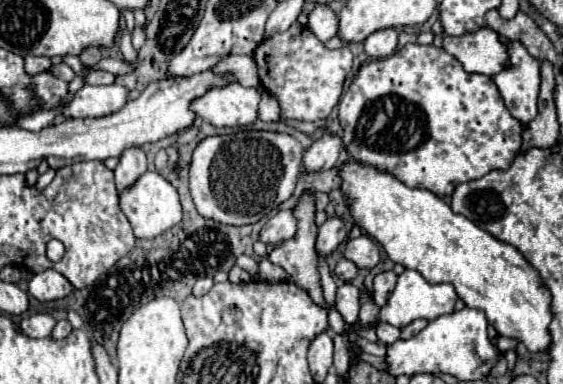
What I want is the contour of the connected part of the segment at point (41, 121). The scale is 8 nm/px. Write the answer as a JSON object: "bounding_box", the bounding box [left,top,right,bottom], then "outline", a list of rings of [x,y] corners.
{"bounding_box":[17,107,61,131],"outline":[[[61,107],[51,109],[51,111],[37,111],[37,113],[33,113],[33,115],[19,117],[19,119],[17,119],[17,125],[19,125],[21,129],[27,129],[27,131],[41,131],[43,127],[51,125],[59,113],[61,113]]]}

